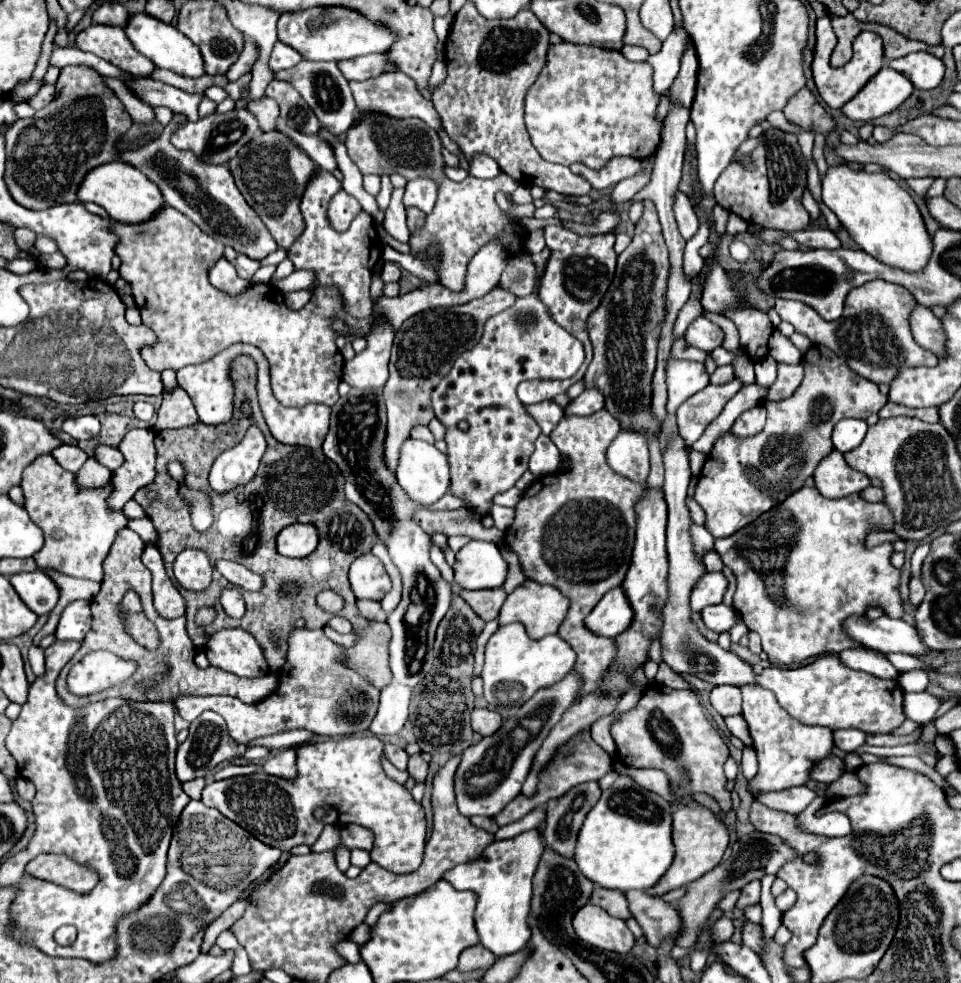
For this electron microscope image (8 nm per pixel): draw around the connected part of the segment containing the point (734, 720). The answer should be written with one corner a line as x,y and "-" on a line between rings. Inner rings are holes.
728,716
726,718
726,726
728,726
728,730
736,736
736,738
740,738
748,748
752,748
752,738
750,738
750,732
748,732
748,726
746,726
746,720
744,720
744,716

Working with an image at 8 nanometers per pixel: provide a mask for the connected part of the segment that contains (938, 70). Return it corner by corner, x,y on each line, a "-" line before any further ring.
914,52
904,58
888,60
888,66
912,80
918,90
932,90
944,78
944,62
928,52

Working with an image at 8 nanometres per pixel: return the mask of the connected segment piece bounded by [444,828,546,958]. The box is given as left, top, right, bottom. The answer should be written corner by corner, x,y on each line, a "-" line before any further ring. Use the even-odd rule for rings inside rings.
540,828
518,834
510,840
492,842
478,860
460,864
444,872
444,880
456,890
472,890
478,894
478,914
476,930
480,934
480,944
488,948
496,958
514,954
522,950
530,940
530,900
532,900
532,876
540,862
546,844
542,840

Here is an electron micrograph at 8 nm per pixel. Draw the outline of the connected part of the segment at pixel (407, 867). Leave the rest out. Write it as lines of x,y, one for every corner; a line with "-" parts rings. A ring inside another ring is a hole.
344,736
324,740
318,744
304,744
296,752
298,774
294,780
256,772
250,776
236,776
220,782
210,782
202,792
202,802
210,808
220,810
226,818
234,820
238,826
252,832
252,836
256,836
260,842
278,848
282,852
290,852
290,848
298,844
312,846
318,840
324,824
334,824
340,828
346,824
360,824
372,830
374,834
374,846
370,852
372,861
394,874
408,874
422,864
426,844
426,814
422,804
416,802
402,784
386,776
380,764
382,748
384,744
376,736
-
316,806
324,806
328,810
328,816
322,822
314,820
312,816
312,810

